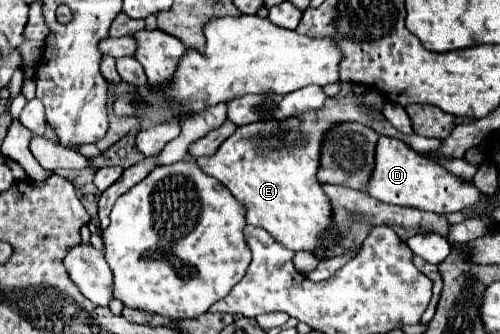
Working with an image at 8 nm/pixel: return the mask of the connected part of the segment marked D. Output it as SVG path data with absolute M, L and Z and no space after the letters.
M380 135L380 139L376 143L374 169L366 183L366 193L384 203L416 207L416 209L434 211L440 215L462 211L464 207L474 205L474 201L480 199L480 195L482 195L472 183L464 183L462 179L454 177L440 165L434 165L434 161L412 151L404 141L392 139L386 135Z

